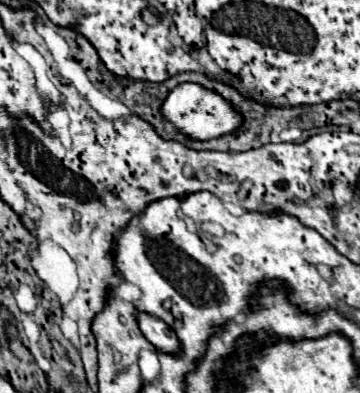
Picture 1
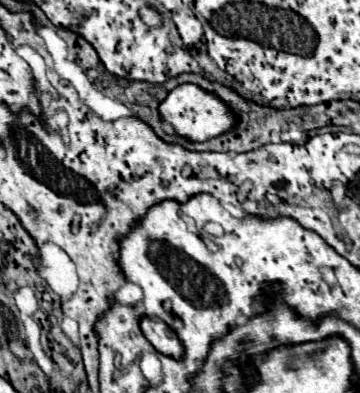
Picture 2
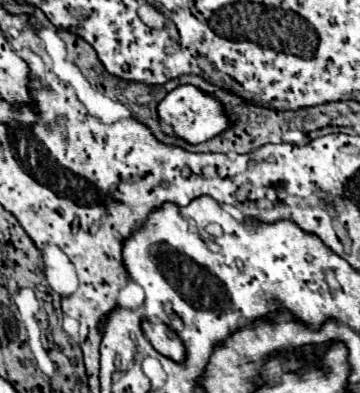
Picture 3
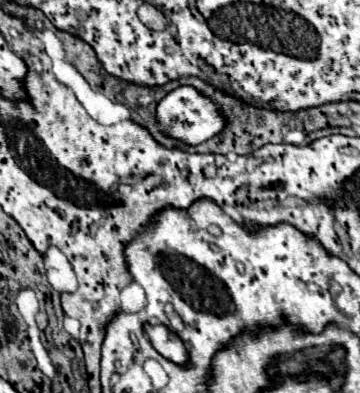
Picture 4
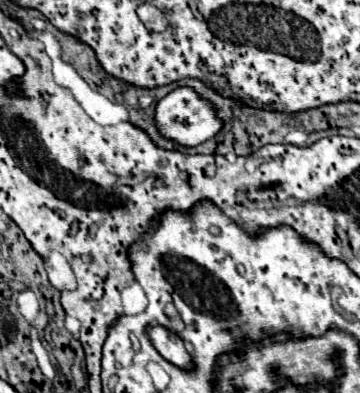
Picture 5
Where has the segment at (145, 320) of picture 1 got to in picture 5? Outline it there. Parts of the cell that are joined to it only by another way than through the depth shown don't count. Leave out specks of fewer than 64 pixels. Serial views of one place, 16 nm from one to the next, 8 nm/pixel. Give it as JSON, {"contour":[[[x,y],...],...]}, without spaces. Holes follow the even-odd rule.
{"contour":[[[148,326],[146,328],[150,342],[154,344],[154,348],[172,364],[180,366],[180,368],[192,368],[192,360],[190,354],[184,348],[184,342],[170,330],[166,330],[164,326]]]}

